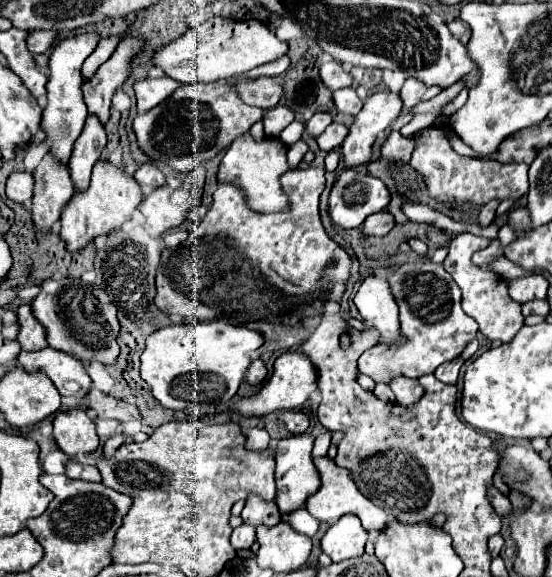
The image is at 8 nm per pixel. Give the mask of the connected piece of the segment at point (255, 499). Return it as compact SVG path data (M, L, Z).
M251 495L245 501L241 517L243 517L243 521L253 523L253 525L259 525L259 523L273 525L273 523L279 523L281 511L275 505L275 501L265 501L259 495Z

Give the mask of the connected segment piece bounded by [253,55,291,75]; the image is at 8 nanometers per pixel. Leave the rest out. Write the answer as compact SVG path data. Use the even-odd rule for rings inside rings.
M285 55L285 57L279 57L271 63L265 63L265 65L259 65L255 67L253 71L259 71L259 75L281 75L287 71L287 67L291 65L291 59Z

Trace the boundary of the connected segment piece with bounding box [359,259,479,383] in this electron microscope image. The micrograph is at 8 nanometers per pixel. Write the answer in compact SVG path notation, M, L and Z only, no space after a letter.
M423 259L397 263L395 273L387 281L399 303L399 323L405 341L395 345L395 349L369 349L359 357L359 371L375 383L391 383L397 377L419 379L433 373L441 363L459 357L465 345L475 339L479 325L461 309L461 291L443 265Z

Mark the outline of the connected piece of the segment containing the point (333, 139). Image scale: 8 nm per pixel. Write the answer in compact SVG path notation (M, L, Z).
M331 123L319 137L317 137L317 143L319 143L319 147L323 149L323 151L333 151L333 149L337 149L341 143L343 143L343 139L347 137L347 127L345 125L339 125L339 123Z

